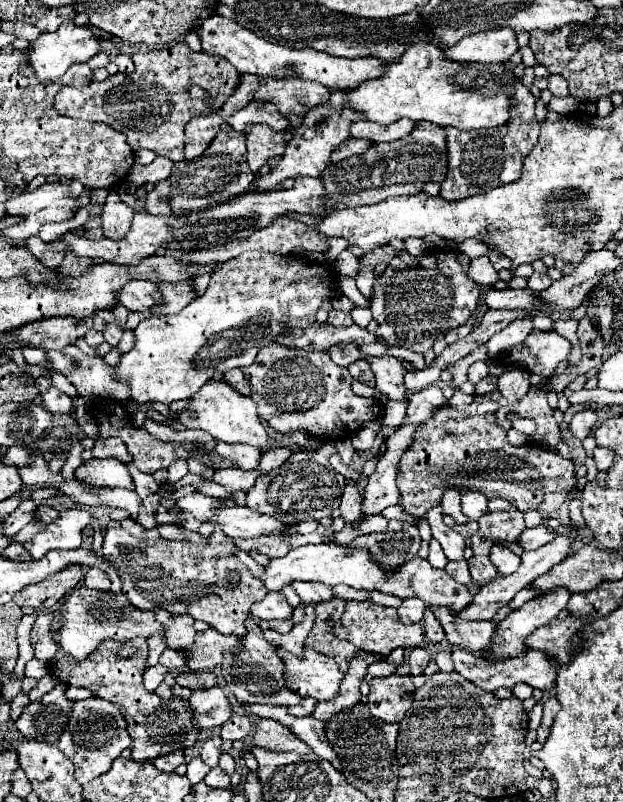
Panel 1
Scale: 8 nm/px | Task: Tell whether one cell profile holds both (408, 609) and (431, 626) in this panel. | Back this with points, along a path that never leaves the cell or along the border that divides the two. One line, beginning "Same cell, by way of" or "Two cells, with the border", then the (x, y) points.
Two cells, with the border (421, 624), (424, 618), (424, 613), (426, 612), (426, 609), (428, 607)

